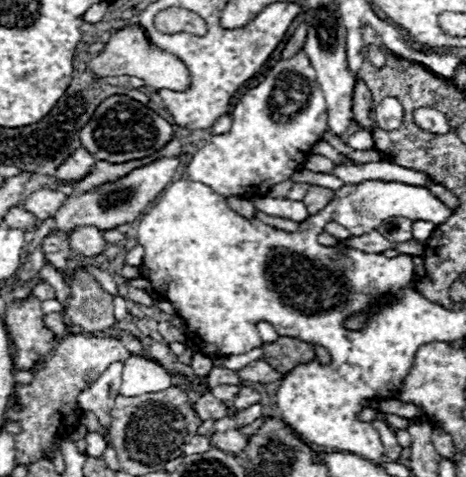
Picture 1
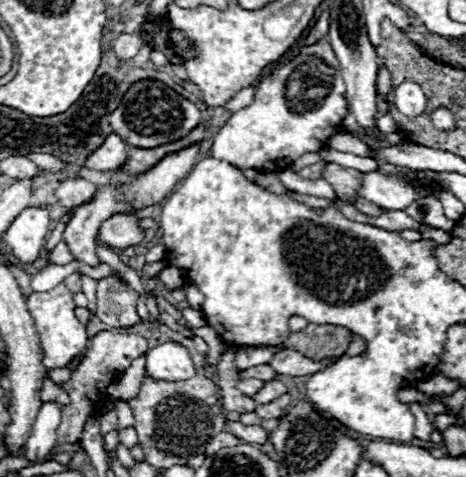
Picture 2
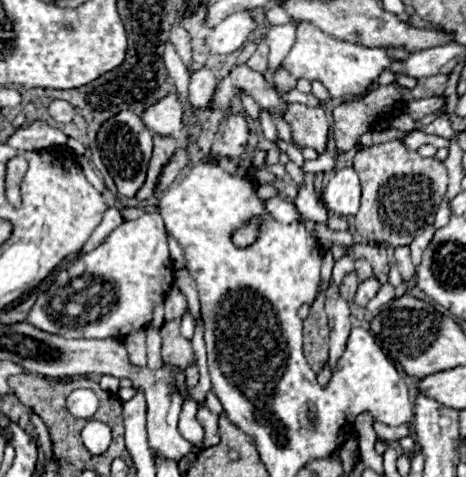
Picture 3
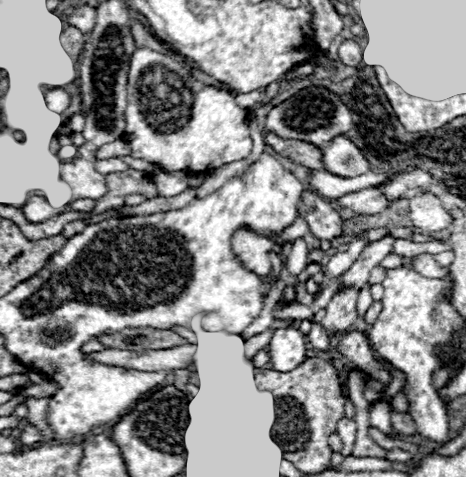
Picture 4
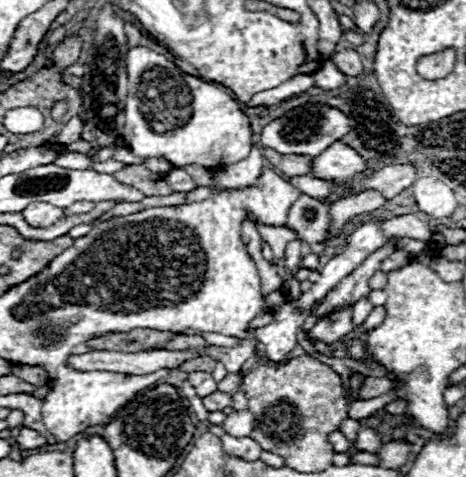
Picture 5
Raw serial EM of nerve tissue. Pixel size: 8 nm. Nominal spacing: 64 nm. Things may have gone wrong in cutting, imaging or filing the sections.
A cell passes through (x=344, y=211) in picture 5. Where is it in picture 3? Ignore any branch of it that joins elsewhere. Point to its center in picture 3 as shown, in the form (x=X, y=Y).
(x=202, y=85)

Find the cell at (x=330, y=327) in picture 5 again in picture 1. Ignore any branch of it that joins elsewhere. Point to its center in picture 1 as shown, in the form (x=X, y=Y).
(x=91, y=309)

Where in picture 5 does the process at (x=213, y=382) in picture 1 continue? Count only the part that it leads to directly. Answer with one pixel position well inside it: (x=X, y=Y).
(x=203, y=364)

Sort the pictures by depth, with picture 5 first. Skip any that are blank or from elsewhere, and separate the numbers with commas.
5, 4, 3, 2, 1

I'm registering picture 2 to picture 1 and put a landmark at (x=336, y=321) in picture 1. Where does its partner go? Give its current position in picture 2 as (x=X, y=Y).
(x=364, y=304)

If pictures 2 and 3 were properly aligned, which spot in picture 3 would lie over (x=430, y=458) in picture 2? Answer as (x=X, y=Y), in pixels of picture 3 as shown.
(x=425, y=440)

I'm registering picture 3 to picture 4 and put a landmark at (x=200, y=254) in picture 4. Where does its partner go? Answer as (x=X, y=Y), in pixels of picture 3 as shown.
(x=241, y=273)

